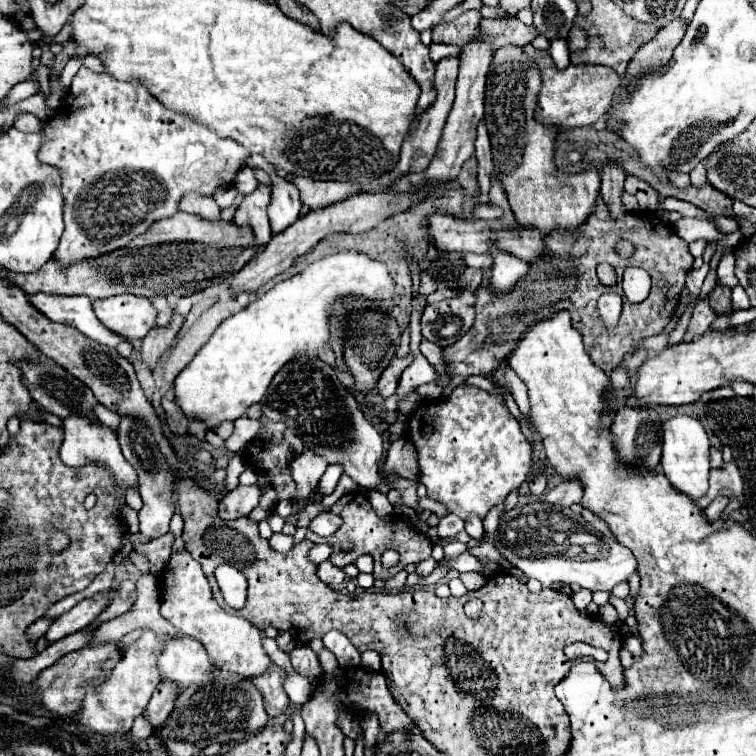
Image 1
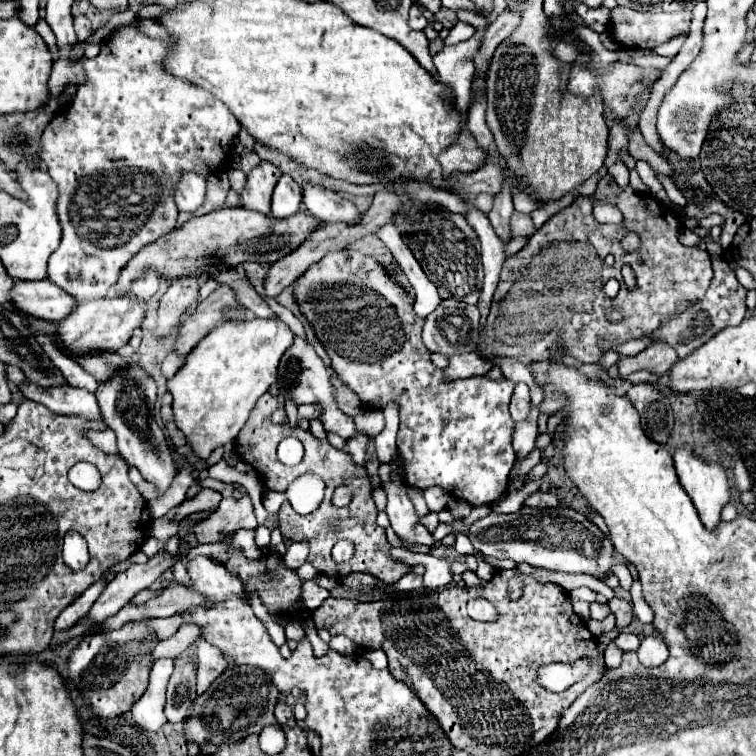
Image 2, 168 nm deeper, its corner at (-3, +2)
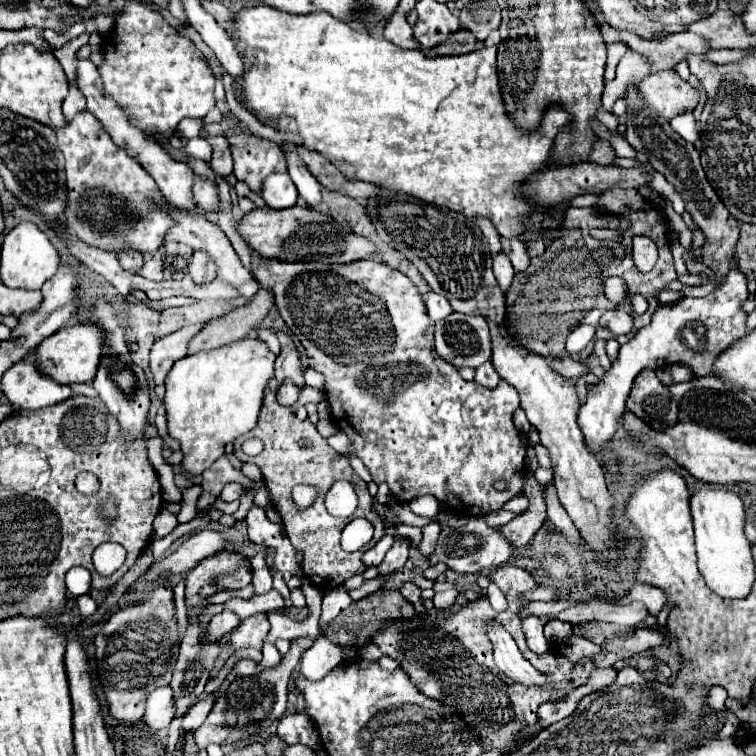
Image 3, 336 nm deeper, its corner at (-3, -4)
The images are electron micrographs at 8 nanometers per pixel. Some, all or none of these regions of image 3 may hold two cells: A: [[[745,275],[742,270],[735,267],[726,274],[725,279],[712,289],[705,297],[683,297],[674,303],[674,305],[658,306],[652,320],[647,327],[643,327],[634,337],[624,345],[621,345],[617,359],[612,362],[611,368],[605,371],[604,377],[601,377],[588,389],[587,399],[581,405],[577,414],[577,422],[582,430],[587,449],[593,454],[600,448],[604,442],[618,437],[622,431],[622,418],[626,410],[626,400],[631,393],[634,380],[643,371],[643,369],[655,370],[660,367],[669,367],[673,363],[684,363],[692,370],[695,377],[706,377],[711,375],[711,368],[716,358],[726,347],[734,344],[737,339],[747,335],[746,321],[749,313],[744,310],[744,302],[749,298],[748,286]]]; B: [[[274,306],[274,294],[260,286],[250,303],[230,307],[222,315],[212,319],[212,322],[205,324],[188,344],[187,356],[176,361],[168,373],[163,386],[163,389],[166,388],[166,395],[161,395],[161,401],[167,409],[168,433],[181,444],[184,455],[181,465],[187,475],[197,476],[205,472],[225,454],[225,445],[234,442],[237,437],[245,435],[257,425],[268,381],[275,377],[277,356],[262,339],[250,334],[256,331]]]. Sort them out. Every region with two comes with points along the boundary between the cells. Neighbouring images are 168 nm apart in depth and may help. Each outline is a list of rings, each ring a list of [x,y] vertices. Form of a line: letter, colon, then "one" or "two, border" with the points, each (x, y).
A: one
B: two, border (249, 335), (207, 350), (199, 350), (187, 354)

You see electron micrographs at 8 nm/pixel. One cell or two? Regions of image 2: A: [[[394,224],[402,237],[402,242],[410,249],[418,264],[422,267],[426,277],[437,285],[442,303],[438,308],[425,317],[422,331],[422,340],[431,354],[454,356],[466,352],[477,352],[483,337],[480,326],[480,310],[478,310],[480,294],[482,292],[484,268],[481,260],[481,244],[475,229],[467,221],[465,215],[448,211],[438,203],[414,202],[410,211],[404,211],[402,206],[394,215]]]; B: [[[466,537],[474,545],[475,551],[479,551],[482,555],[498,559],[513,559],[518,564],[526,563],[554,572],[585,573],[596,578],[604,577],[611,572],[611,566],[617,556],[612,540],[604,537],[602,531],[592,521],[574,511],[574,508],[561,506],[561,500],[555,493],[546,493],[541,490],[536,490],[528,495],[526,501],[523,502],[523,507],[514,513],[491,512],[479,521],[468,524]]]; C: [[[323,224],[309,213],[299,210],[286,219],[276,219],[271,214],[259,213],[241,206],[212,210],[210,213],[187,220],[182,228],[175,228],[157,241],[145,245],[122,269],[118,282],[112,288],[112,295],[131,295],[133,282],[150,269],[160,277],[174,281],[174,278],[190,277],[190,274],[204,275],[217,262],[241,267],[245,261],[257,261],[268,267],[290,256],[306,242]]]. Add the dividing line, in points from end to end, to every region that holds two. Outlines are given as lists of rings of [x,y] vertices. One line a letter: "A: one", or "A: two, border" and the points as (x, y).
A: two, border (443, 300), (446, 298), (463, 300), (468, 304), (476, 306)
B: two, border (523, 506), (539, 508), (560, 506)
C: one

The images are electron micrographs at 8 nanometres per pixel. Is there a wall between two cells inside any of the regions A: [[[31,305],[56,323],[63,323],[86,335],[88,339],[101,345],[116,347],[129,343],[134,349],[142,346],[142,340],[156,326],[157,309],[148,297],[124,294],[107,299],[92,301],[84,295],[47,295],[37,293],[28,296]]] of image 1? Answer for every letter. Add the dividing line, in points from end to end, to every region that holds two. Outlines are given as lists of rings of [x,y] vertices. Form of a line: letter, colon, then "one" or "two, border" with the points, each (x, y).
A: two, border (92, 301), (91, 305), (94, 314), (107, 327), (127, 338), (136, 338), (140, 341)

